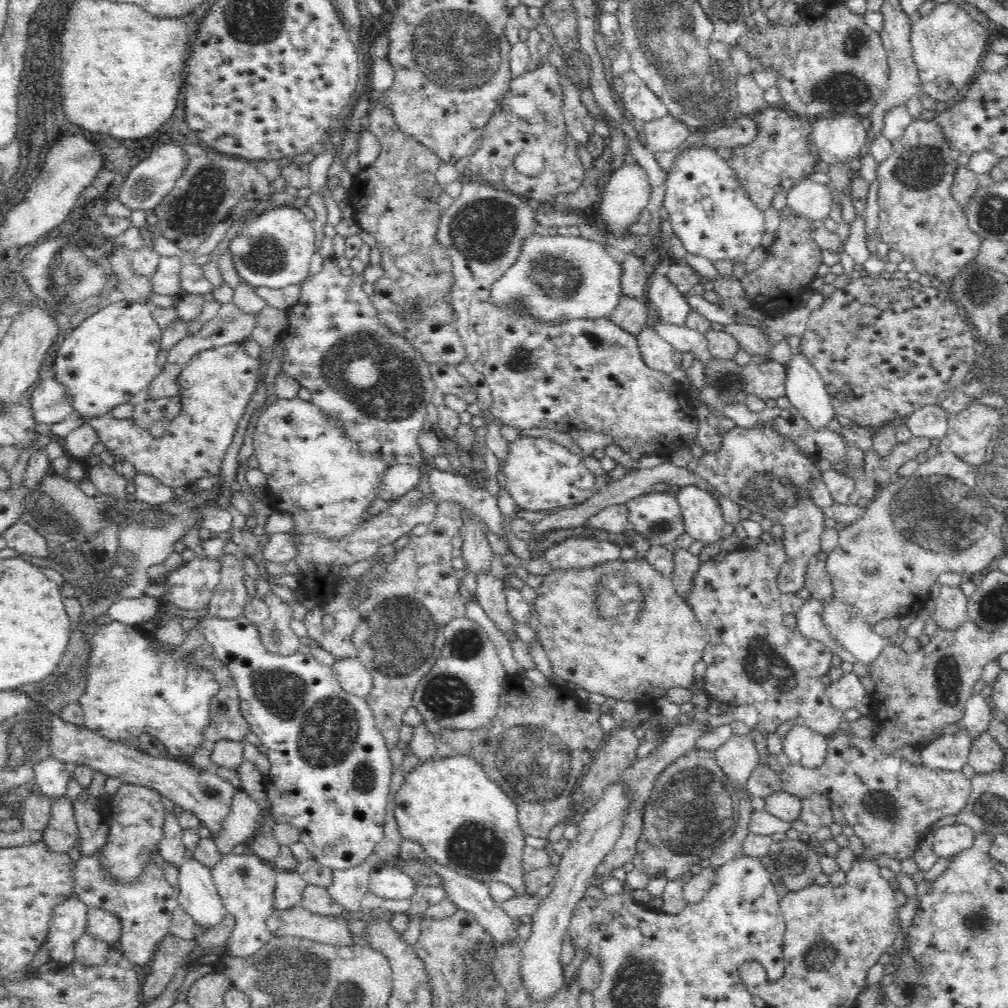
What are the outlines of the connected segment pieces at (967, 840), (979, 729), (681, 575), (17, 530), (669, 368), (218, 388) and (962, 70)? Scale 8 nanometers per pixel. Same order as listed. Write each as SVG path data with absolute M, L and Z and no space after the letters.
M953 823L934 830L933 851L937 858L958 856L971 847L975 832L965 824Z
M986 692L972 694L964 711L960 725L970 733L972 740L989 733L992 715L990 714L990 705L986 700Z
M668 544L666 548L674 550L674 574L672 581L674 582L674 591L678 597L686 600L693 594L694 577L698 572L701 562L698 557L684 548L680 548L675 544Z
M22 520L7 528L2 536L6 539L7 547L14 548L19 554L29 554L36 558L50 556L47 540L32 525Z
M650 324L637 334L637 343L643 360L648 367L670 374L675 368L674 347L666 342Z
M240 343L227 344L197 352L178 377L179 396L182 410L169 422L161 438L154 438L149 430L138 428L133 419L116 419L110 413L89 420L90 426L97 432L100 443L114 457L128 460L137 473L150 474L170 488L192 486L199 478L220 474L224 454L232 442L238 422L256 391L258 380L258 358L246 353Z
M954 2L937 3L937 5L925 15L912 24L910 33L913 61L917 64L921 88L929 94L936 102L949 103L956 100L962 89L970 84L974 73L982 65L982 59L989 50L988 31L978 21L970 17L966 9L962 9Z

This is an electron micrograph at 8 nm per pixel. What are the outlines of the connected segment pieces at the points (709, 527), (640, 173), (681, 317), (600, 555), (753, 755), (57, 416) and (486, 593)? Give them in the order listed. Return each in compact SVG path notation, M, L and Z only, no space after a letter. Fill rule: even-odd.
M690 484L680 487L676 498L683 512L685 532L692 539L705 545L721 540L726 521L711 492Z
M623 164L618 170L607 177L607 181L601 185L601 198L598 208L598 219L602 220L607 232L615 236L627 237L631 234L630 225L638 222L640 212L648 206L651 195L651 186L644 168L639 164Z
M658 272L649 277L646 301L651 311L664 323L685 325L688 313L692 310L685 293L681 293L666 275Z
M568 538L544 551L552 569L570 571L593 567L620 559L620 546L612 542L598 542L594 538Z
M750 734L732 735L715 750L714 755L732 786L750 796L745 786L751 772L760 765L753 737Z
M53 376L39 380L31 396L31 416L37 424L60 422L72 412L66 391Z
M491 571L478 573L476 594L478 604L507 638L512 632L516 633L515 624L508 613L503 580L498 580Z

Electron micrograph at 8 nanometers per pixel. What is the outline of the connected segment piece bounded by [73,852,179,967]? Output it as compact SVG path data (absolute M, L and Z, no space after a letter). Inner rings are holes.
M100 854L80 857L75 868L76 876L74 893L89 908L96 907L111 912L121 923L118 944L119 950L133 964L149 964L160 941L169 933L169 926L174 910L179 907L179 890L166 881L163 870L153 860L146 861L140 869L136 884L120 882L110 884L102 872Z

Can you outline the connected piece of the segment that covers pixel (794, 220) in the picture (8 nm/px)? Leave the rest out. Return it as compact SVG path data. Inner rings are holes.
M785 206L780 211L780 228L776 230L774 244L768 246L766 260L750 274L744 273L744 278L740 280L743 298L754 303L754 315L786 316L786 312L802 304L802 296L806 296L806 292L811 289L812 282L817 278L817 269L823 264L822 249L812 237L816 226L814 219L798 215L790 207Z

